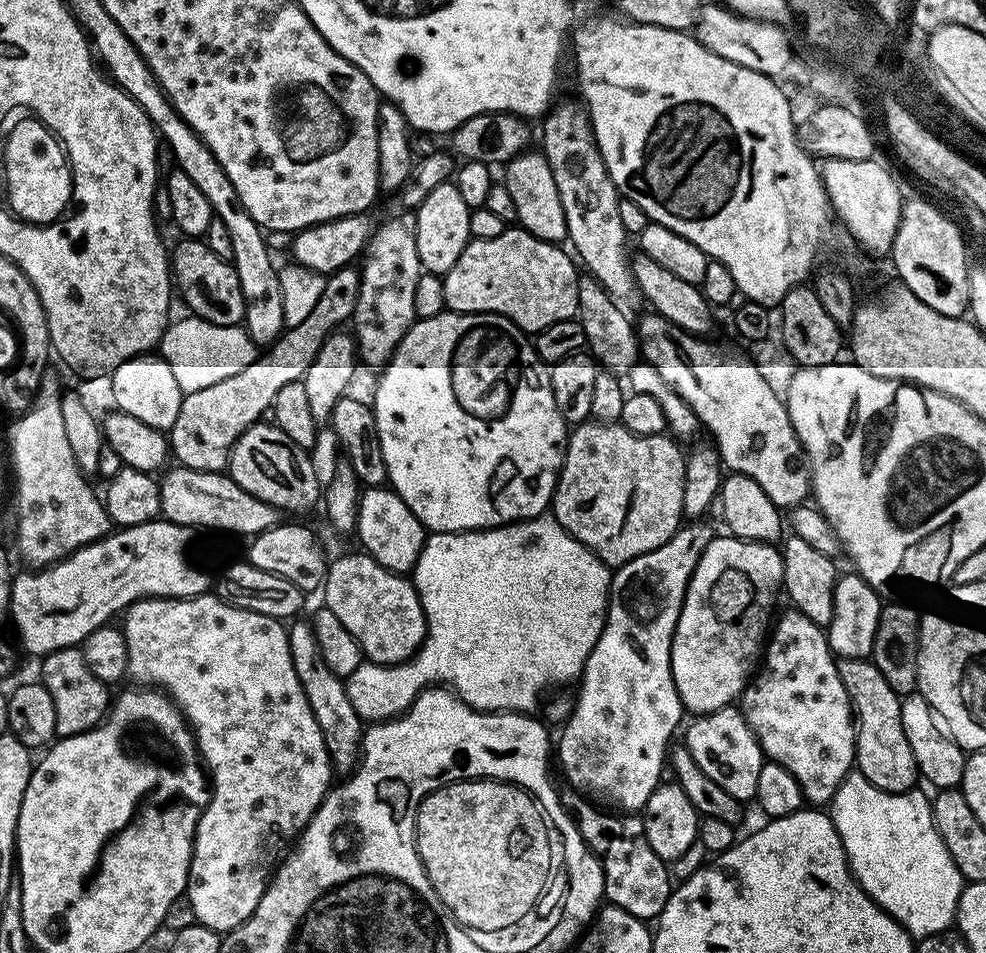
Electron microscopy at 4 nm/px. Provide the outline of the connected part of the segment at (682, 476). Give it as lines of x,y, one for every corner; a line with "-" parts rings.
585,422
575,425
568,433
568,449
564,455
560,477
558,478
556,489
552,495
550,505
551,515
579,544
585,544
602,563
609,566
619,566
630,562
634,558
638,558
642,554
646,554
650,550
658,550
658,546
662,546
672,535
680,531
682,521
685,519
684,507
682,506
682,494
686,486
686,466
684,465
686,452
685,449
682,450
679,447
683,448
671,435
639,436
630,430
626,430
623,424
619,422
614,424

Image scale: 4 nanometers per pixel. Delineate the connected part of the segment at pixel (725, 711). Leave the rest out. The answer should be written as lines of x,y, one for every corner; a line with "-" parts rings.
729,706
711,712
705,716
697,716
691,721
688,733
685,734
683,743
690,750
694,762
706,774
706,778
714,778
726,794
734,794
741,802
748,802
756,795
758,774
766,762
764,751
756,741
756,735
750,730
744,713
739,707

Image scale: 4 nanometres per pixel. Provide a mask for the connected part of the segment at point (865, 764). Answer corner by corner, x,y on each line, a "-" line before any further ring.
865,658
863,660
846,660
839,661
840,677
846,686
848,696
852,699
852,707
854,709
855,719
858,721
856,725
856,762
855,767
870,781
874,786
878,786
887,792
910,792
917,787
918,773
916,770
916,763
914,762
914,750
910,750
910,742
906,742
906,730
902,730
902,710
900,709
901,697
890,686
890,682
886,682
886,678
882,678
882,670
878,670
878,666
873,664
871,659

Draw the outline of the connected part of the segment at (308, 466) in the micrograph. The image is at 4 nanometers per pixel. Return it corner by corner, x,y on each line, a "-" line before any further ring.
271,422
251,424
238,438
228,459
227,475
232,477
246,494
262,498
281,513
308,512
322,500
322,480
316,477
309,449
298,446
287,434
282,434

